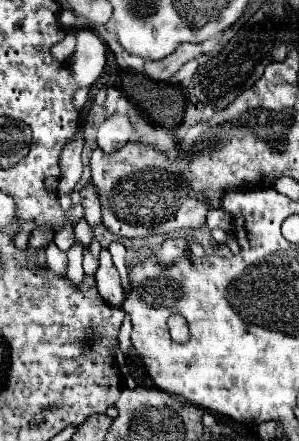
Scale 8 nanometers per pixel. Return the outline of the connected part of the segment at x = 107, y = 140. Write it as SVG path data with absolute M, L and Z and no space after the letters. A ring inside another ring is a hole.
M114 113L98 127L98 147L104 153L118 151L130 141L132 141L132 125L128 115L124 113Z

